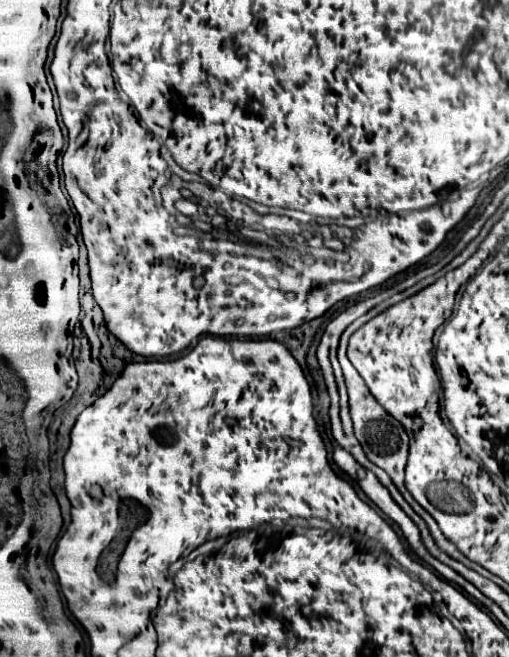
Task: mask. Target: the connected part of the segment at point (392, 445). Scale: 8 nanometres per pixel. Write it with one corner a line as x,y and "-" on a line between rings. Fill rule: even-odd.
367,315
359,317
355,323
351,323
343,335
341,335
341,341
339,341
339,363
343,367
343,373
345,373
345,379
347,379
347,389
349,389
349,405
351,405
351,417
353,417
353,423
355,423
355,437
359,439
359,443
363,445
363,451
365,455
369,457
369,461
373,461
377,467
381,467
391,479
393,483
397,485
397,489
401,491
401,495
413,503
409,505
415,505
417,511
423,511
423,507
419,507
419,503
411,497
411,493
407,491
405,487
405,463
407,463
407,455
409,455
409,435
405,431
405,427
395,421
379,403
377,399
371,395
371,391
367,391
367,385
363,383
363,377
355,371
355,367
351,365
351,361
347,359
347,343
349,343
349,337
363,325
367,323
-
377,421
389,421
389,423
377,423

